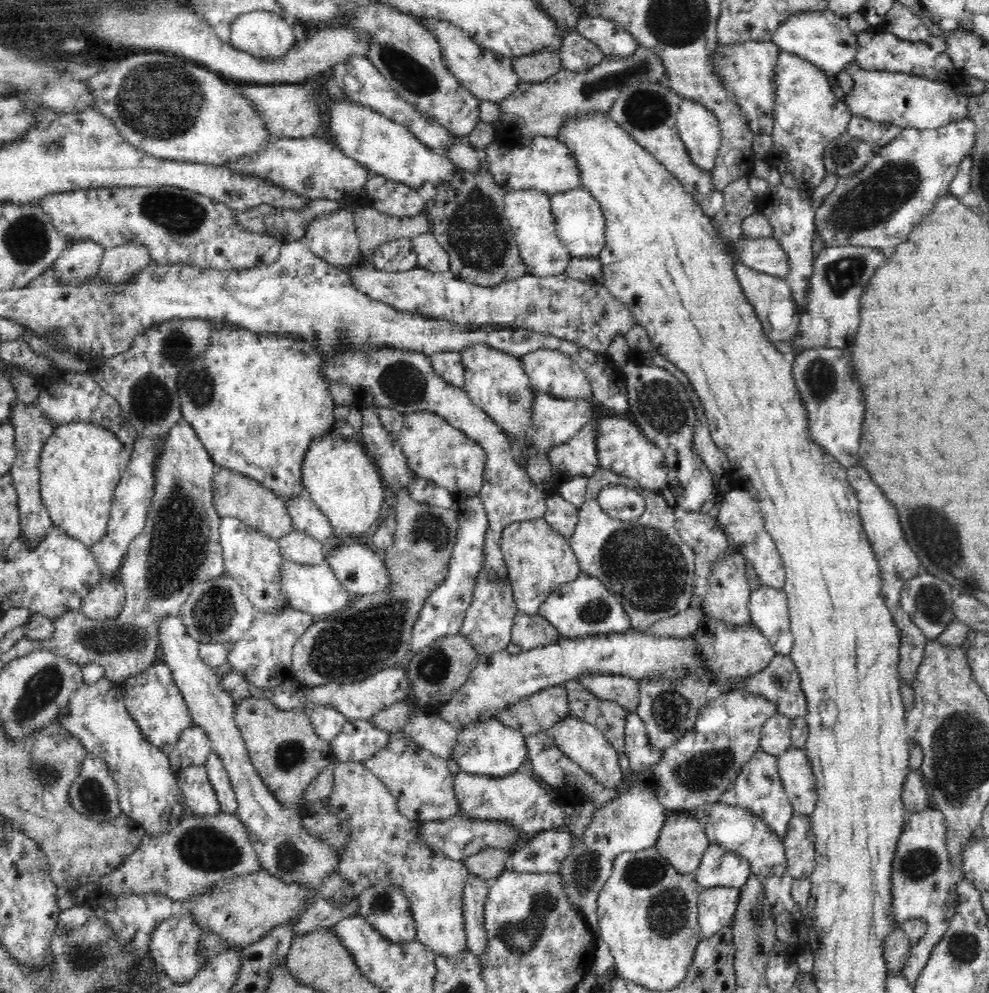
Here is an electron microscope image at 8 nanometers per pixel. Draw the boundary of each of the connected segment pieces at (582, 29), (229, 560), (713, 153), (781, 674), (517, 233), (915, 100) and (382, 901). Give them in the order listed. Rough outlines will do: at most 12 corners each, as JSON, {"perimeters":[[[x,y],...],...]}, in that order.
{"perimeters":[[[579,20],[576,31],[606,57],[626,60],[636,39],[612,20]],[[221,518],[226,573],[257,610],[288,603],[277,583],[279,538]],[[684,99],[677,127],[691,162],[712,175],[722,144],[716,113]],[[776,655],[743,690],[764,693],[791,719],[808,699],[791,655]],[[508,191],[505,217],[528,265],[545,277],[572,256],[548,194]],[[854,58],[848,108],[902,128],[967,118],[960,86]],[[399,888],[360,893],[359,915],[392,943],[417,941]]]}

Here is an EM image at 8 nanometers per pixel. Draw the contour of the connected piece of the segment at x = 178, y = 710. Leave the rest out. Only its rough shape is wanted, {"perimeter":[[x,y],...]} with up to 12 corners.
{"perimeter":[[172,669],[123,681],[128,712],[170,754],[195,724]]}

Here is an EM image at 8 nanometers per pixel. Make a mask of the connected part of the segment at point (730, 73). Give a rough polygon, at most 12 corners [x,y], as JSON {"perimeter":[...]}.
{"perimeter":[[768,39],[718,42],[713,75],[754,137],[773,131]]}

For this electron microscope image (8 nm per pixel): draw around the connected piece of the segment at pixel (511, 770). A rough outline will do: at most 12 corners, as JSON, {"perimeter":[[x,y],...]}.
{"perimeter":[[498,718],[459,731],[462,772],[502,779],[528,760],[525,737]]}

